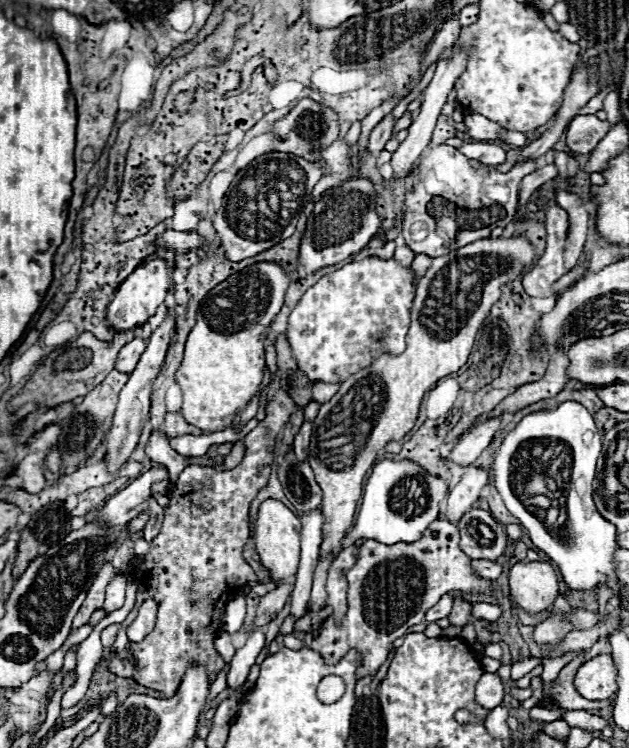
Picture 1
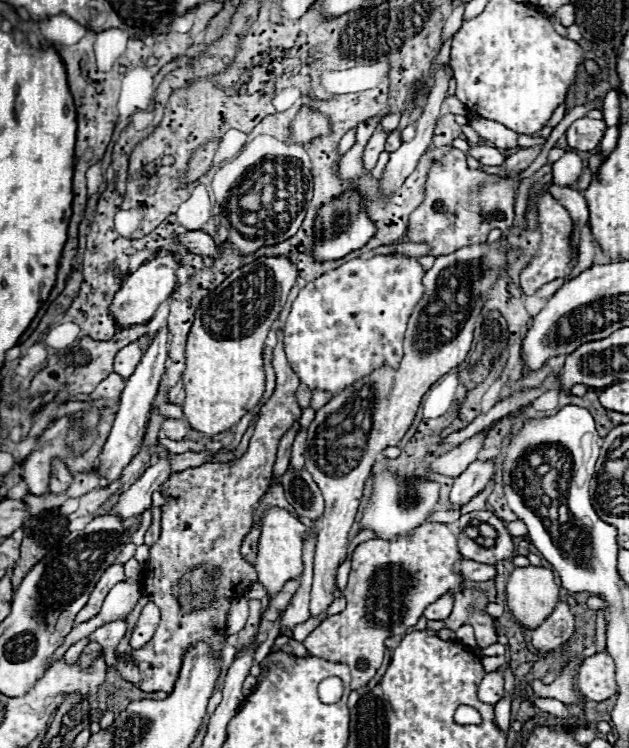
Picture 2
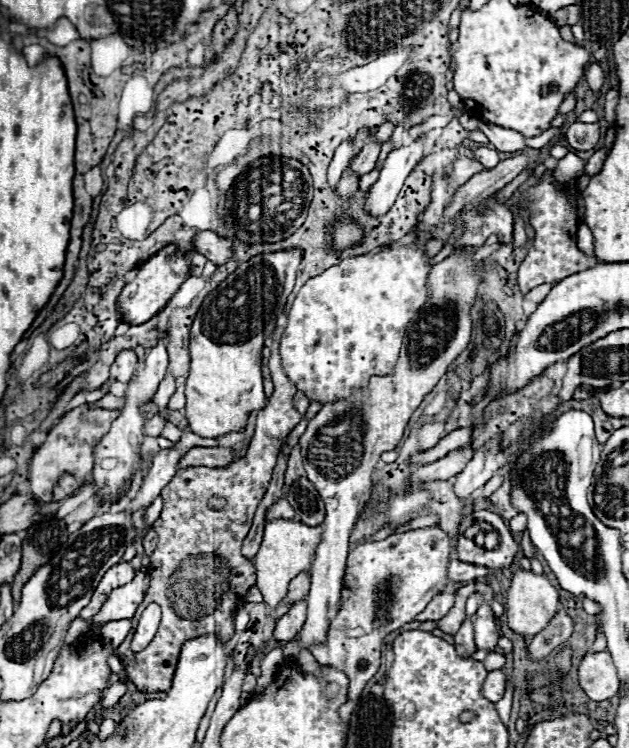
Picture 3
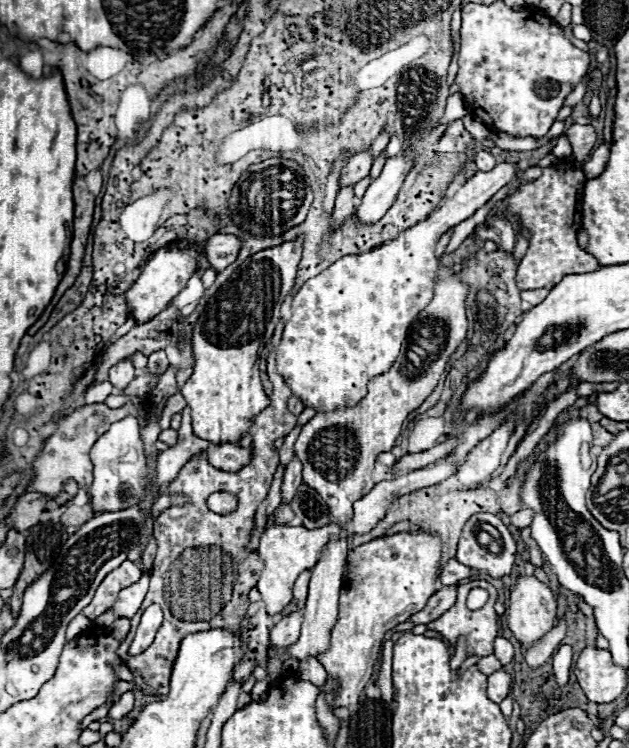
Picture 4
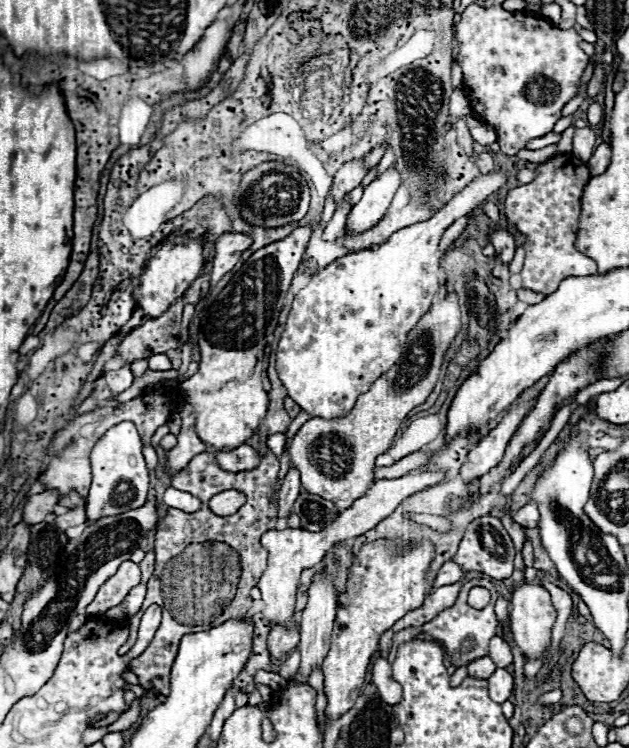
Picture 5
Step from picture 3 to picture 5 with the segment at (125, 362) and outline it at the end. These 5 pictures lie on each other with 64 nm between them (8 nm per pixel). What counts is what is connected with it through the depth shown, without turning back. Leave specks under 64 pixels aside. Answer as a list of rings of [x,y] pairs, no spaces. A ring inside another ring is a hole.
[[[122,366],[120,370],[110,370],[110,372],[106,372],[104,376],[106,376],[106,382],[108,382],[110,390],[114,392],[114,396],[120,394],[120,392],[124,392],[126,388],[130,388],[130,384],[132,384],[132,380],[134,380],[132,370],[130,370],[128,366]]]

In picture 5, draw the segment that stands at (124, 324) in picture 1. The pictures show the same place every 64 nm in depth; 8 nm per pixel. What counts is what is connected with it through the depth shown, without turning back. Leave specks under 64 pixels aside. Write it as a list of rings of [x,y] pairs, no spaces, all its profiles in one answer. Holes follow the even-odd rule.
[[[192,234],[176,236],[174,240],[166,242],[146,264],[142,276],[140,276],[140,286],[138,292],[134,292],[136,298],[136,308],[144,312],[144,316],[158,318],[162,312],[170,308],[170,304],[178,302],[182,294],[188,290],[188,286],[200,276],[200,270],[204,266],[204,256],[202,256],[202,238],[194,238]]]

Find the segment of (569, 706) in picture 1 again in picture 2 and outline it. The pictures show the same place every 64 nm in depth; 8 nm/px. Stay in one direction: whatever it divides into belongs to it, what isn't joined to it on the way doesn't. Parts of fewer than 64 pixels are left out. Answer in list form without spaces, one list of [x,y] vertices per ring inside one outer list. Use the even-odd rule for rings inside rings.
[[[596,646],[584,648],[582,654],[578,654],[574,660],[570,660],[570,662],[564,666],[564,670],[560,672],[560,676],[554,680],[554,684],[548,684],[548,686],[546,686],[546,684],[542,684],[540,680],[534,680],[534,682],[532,682],[534,696],[538,696],[538,698],[556,698],[556,700],[560,700],[560,702],[566,704],[566,706],[582,704],[578,692],[574,690],[574,672],[576,672],[578,664],[580,664],[584,658],[592,656],[594,652],[597,652]]]

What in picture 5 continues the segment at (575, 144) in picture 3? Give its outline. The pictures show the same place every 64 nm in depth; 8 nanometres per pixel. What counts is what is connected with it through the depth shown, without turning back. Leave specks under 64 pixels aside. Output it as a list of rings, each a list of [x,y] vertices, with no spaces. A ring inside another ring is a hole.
[[[590,126],[584,128],[576,128],[574,130],[574,148],[572,148],[572,156],[580,158],[582,162],[588,162],[592,152],[596,148],[596,134]]]

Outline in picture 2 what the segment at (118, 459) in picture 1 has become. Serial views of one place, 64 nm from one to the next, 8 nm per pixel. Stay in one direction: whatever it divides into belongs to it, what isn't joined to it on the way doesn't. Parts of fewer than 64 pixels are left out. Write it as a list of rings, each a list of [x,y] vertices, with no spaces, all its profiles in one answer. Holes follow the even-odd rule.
[[[168,328],[158,330],[158,334],[152,338],[152,344],[148,346],[148,350],[142,354],[140,364],[136,366],[136,372],[126,380],[126,388],[122,392],[120,398],[120,406],[110,430],[110,436],[102,448],[102,454],[98,456],[96,468],[100,470],[100,474],[108,480],[114,482],[122,476],[122,470],[130,464],[132,456],[136,456],[136,450],[142,442],[144,430],[146,430],[146,422],[150,416],[150,408],[152,408],[152,400],[158,392],[158,384],[160,384],[160,376],[164,374],[164,362],[168,358]]]

